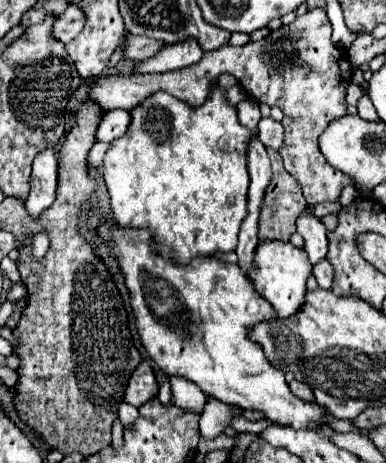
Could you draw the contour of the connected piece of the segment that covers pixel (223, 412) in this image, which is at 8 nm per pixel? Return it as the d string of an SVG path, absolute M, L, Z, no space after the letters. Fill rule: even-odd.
M210 399L204 405L202 417L200 417L200 439L214 439L218 437L230 423L230 415L234 413L242 413L238 407L226 405L218 399Z

